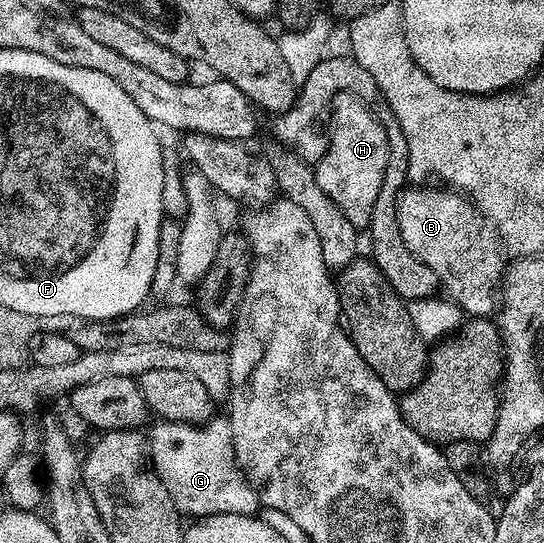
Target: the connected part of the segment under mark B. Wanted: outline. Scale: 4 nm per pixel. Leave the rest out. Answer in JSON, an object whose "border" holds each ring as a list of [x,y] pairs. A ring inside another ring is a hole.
{"border":[[[414,184],[398,195],[396,220],[400,220],[400,236],[404,236],[408,252],[412,252],[412,256],[432,268],[439,283],[444,288],[446,286],[447,295],[459,305],[463,313],[473,317],[493,315],[496,310],[496,295],[504,277],[503,244],[497,233],[485,234],[482,231],[483,214],[465,193],[454,188],[446,189],[448,190],[429,190],[426,184]]]}

